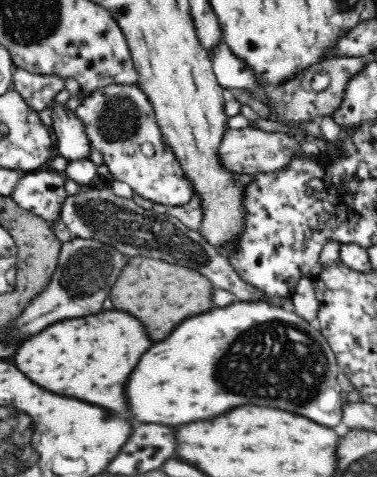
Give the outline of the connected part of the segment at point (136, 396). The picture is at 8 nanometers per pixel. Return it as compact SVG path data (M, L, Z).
M236 300L227 308L213 308L211 312L187 318L173 334L169 334L169 338L153 344L131 372L125 394L135 420L143 424L177 426L215 418L235 406L255 404L297 412L321 426L335 428L342 421L342 393L337 383L339 371L329 341L315 324L303 320L293 311L262 300Z

